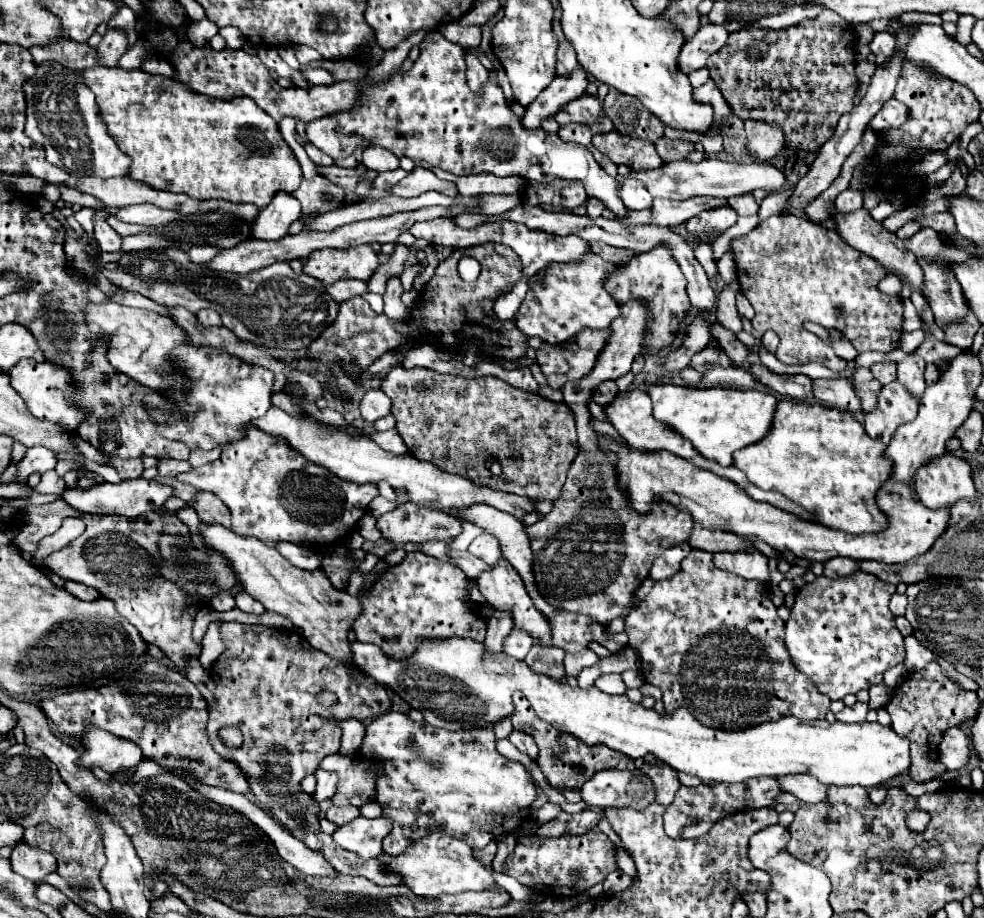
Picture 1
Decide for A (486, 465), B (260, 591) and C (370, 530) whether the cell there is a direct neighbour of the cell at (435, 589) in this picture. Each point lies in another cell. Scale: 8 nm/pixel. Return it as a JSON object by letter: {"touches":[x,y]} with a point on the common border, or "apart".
{"A":"apart","B":{"touches":[356,614]},"C":"apart"}

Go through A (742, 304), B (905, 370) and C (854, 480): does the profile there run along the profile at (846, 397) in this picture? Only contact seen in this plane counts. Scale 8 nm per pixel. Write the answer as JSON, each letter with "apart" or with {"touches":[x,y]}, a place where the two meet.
{"A":"apart","B":"apart","C":{"touches":[836,408]}}

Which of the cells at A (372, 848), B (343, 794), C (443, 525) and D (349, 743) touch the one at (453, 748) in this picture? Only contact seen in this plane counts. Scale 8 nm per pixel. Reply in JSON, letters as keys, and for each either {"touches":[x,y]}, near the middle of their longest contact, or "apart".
{"A":{"touches":[387,833]},"B":{"touches":[374,785]},"C":"apart","D":{"touches":[362,739]}}

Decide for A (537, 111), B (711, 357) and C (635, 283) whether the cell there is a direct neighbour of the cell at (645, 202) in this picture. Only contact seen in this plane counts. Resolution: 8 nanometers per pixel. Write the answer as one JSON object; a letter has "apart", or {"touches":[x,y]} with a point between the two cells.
{"A":"apart","B":"apart","C":"apart"}

